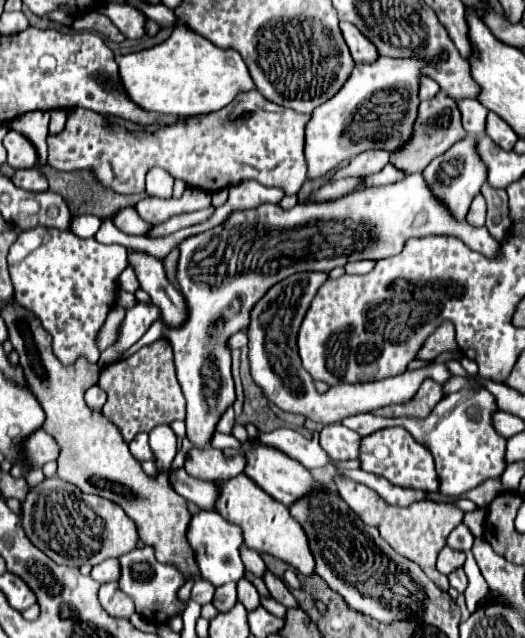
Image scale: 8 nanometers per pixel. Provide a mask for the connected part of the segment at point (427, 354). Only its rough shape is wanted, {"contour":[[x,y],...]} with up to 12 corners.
{"contour":[[443,323],[427,339],[417,359],[457,353],[451,323]]}

